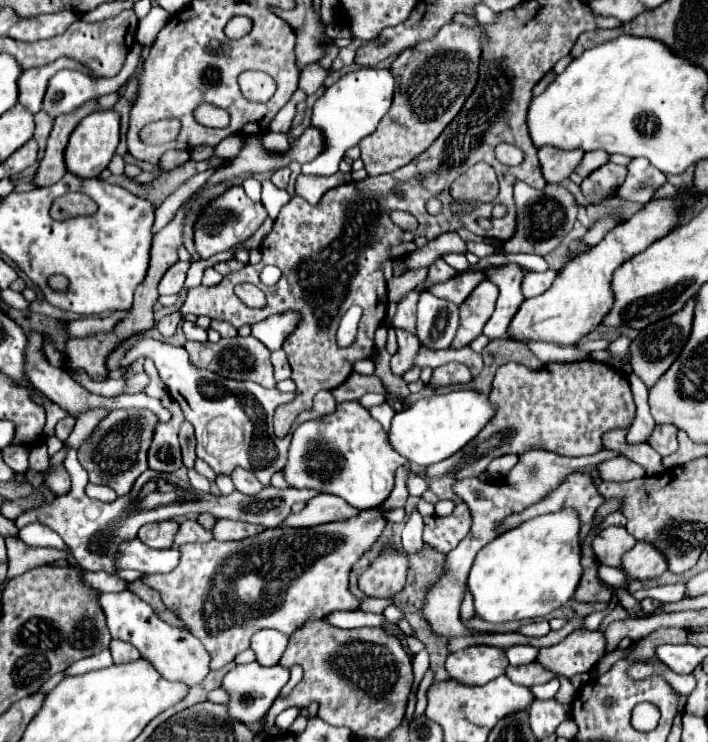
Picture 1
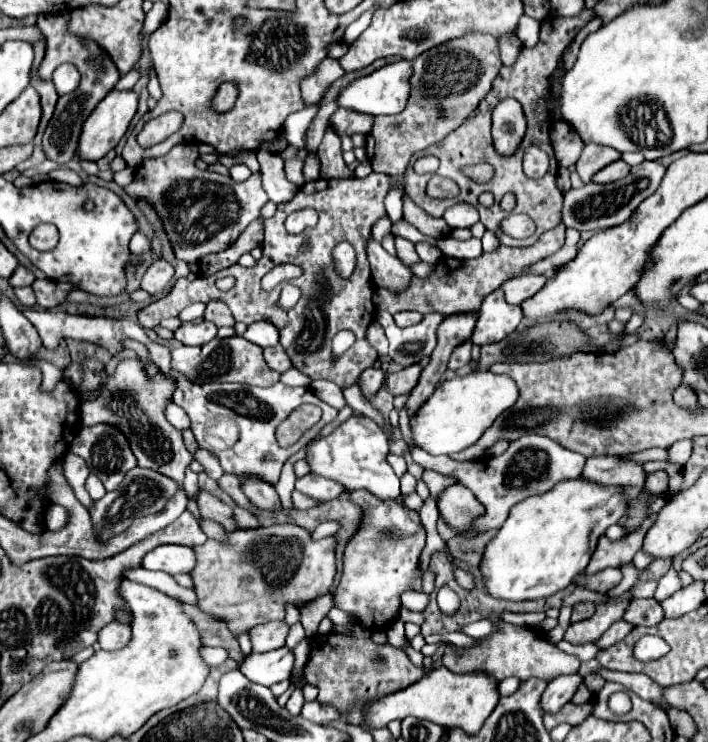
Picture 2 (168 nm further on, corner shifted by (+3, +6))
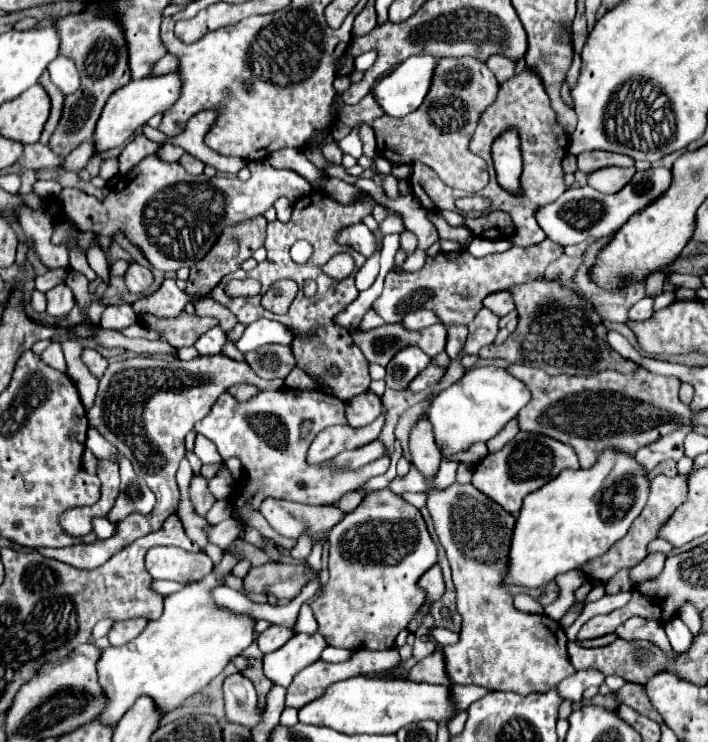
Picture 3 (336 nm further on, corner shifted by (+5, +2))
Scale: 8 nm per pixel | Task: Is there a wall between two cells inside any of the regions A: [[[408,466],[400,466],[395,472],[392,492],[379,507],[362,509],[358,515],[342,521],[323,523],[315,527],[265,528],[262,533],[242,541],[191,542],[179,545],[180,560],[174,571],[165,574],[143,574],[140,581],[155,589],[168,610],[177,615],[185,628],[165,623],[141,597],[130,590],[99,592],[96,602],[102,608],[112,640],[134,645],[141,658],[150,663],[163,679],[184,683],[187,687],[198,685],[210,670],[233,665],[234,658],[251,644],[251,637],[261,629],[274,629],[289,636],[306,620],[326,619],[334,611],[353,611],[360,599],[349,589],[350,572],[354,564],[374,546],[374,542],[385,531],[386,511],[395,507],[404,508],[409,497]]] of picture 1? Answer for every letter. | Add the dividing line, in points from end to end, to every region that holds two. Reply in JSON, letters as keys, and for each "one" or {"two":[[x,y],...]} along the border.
{"A":{"two":[[184,628],[195,636],[208,653],[210,658],[208,666],[211,669]]}}

